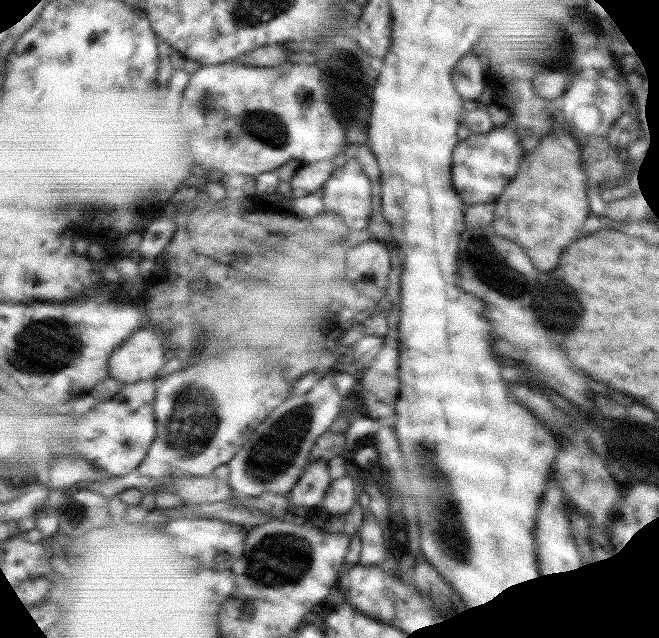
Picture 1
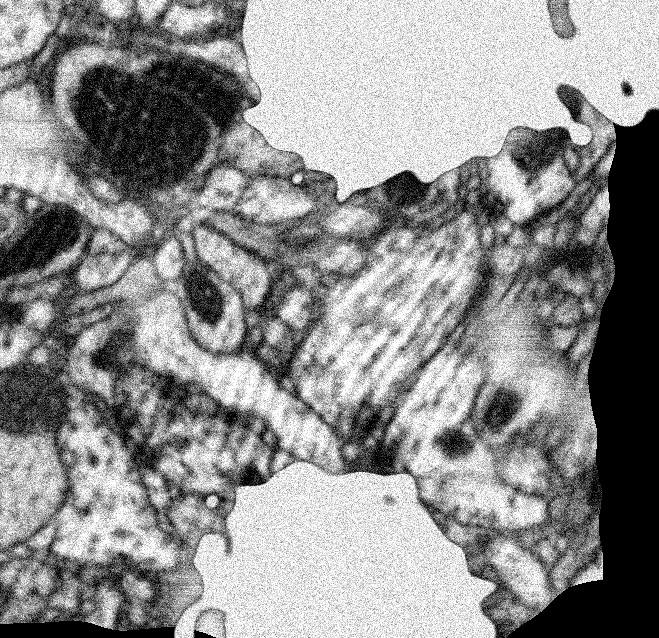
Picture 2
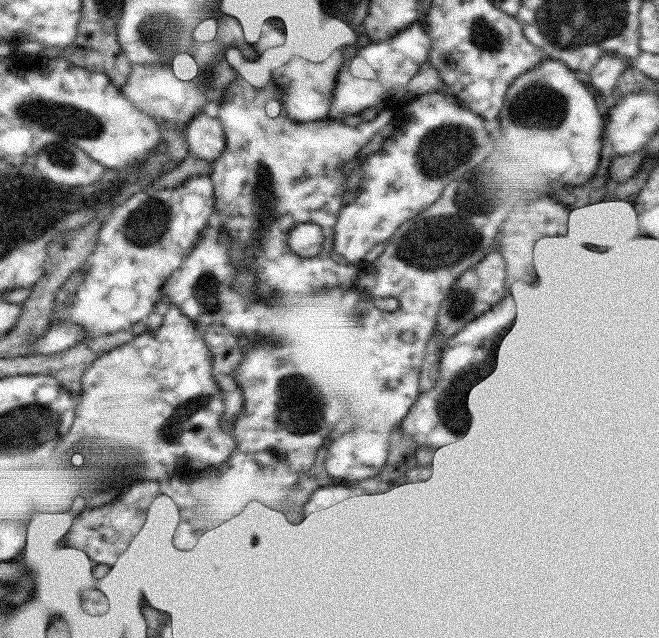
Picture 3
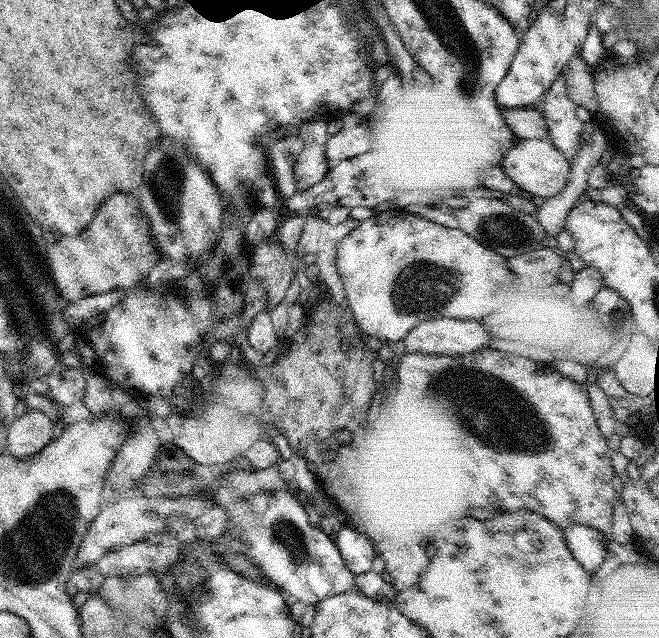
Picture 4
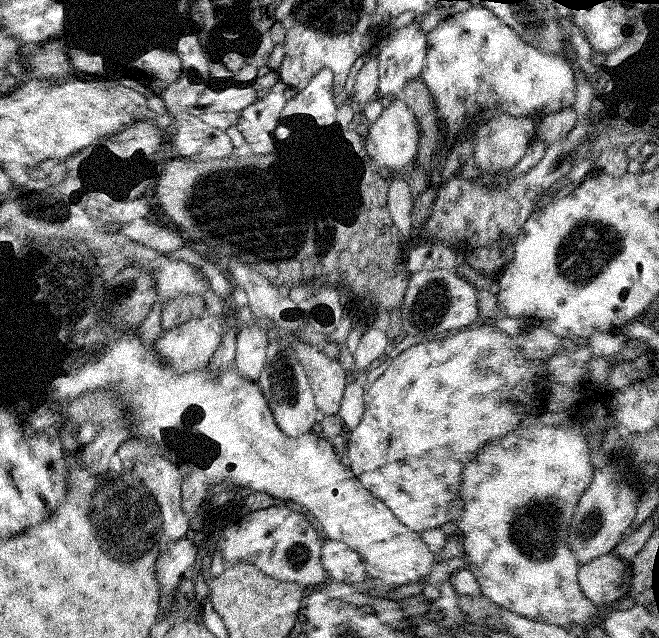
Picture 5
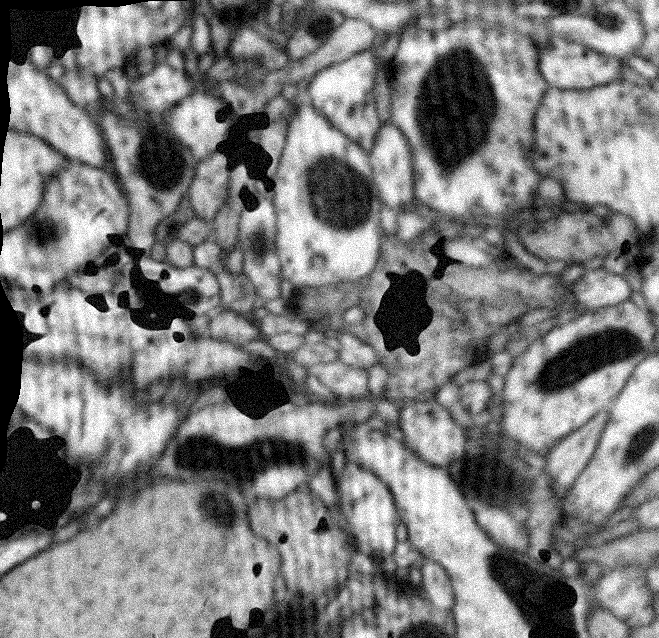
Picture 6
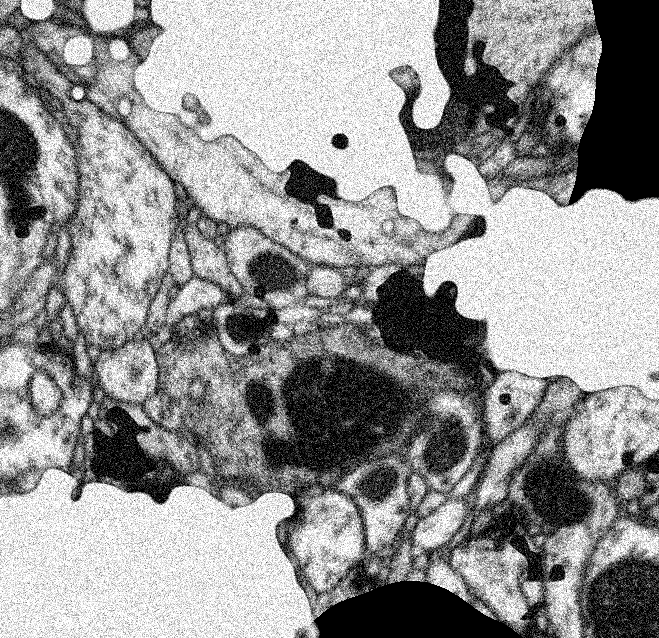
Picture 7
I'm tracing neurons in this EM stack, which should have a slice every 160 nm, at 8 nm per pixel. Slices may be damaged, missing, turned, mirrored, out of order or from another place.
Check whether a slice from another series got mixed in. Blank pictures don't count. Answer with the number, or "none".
3

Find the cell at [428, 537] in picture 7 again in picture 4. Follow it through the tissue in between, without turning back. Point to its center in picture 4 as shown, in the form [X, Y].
[536, 165]

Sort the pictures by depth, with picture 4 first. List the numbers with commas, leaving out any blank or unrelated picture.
4, 6, 1, 7, 5, 2

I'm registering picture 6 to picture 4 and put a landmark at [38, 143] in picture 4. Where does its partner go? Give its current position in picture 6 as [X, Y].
[196, 597]

